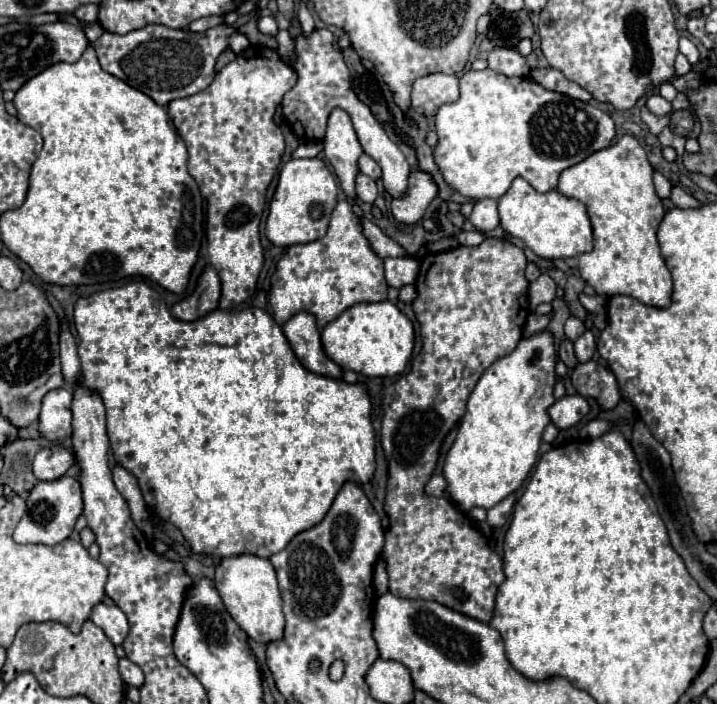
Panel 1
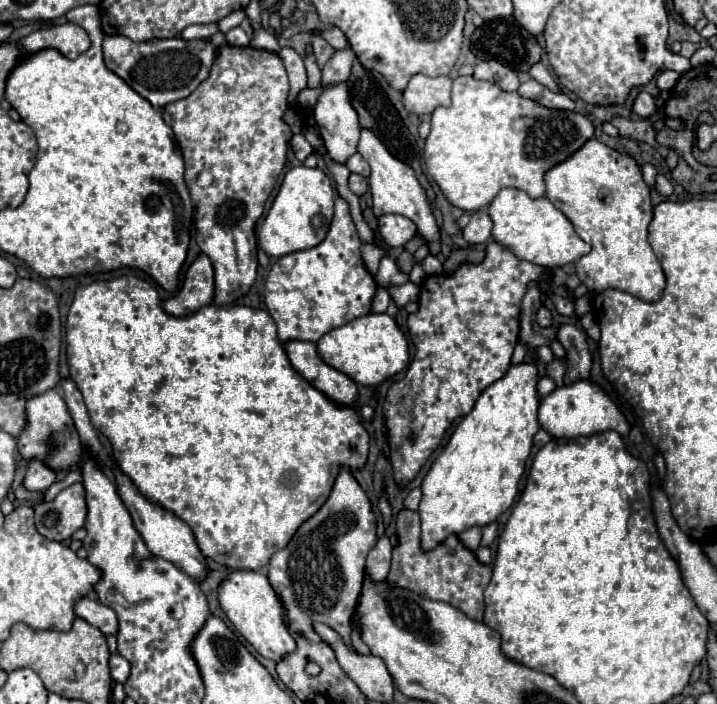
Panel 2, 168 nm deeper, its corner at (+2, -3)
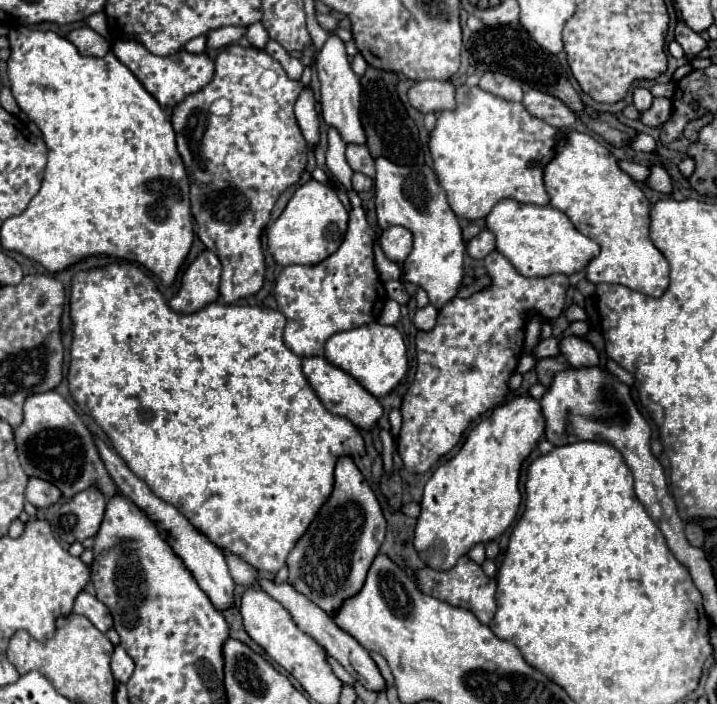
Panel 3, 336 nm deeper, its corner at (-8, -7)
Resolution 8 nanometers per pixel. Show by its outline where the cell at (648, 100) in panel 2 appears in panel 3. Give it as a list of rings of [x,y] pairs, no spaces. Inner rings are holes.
[[[638,87],[638,89],[634,89],[634,97],[632,97],[632,103],[634,103],[634,107],[638,109],[638,111],[646,111],[650,105],[652,105],[652,93],[648,91],[648,89],[644,89],[644,87]]]

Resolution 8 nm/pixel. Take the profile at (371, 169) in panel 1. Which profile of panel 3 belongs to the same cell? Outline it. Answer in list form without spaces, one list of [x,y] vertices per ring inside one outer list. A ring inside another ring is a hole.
[[[346,145],[346,161],[354,171],[360,171],[368,177],[374,177],[374,159],[368,153],[366,145]]]

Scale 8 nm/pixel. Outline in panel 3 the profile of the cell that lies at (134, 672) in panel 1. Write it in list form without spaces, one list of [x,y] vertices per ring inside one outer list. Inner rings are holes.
[[[116,645],[114,653],[112,653],[112,675],[114,675],[114,679],[120,683],[126,683],[130,679],[132,671],[134,671],[134,661],[130,659],[130,655],[120,645]]]

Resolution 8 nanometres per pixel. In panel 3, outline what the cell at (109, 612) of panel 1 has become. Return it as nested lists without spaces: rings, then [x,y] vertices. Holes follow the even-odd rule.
[[[86,591],[78,593],[72,611],[78,613],[78,615],[88,617],[102,633],[106,633],[112,627],[112,617],[110,617],[110,611],[106,609],[106,605],[100,599],[96,599],[94,595],[86,593]]]

